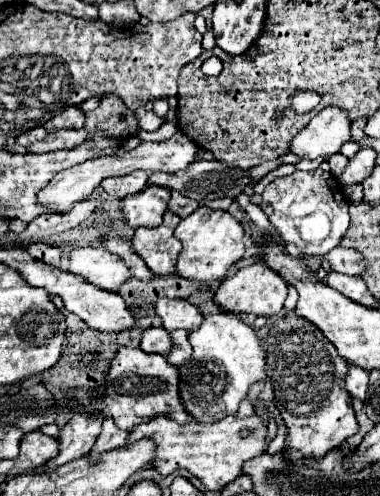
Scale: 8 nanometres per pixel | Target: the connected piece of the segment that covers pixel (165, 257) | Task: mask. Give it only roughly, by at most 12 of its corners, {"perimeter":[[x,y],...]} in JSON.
{"perimeter":[[168,210],[160,226],[136,228],[134,250],[156,276],[176,272],[180,218]]}

